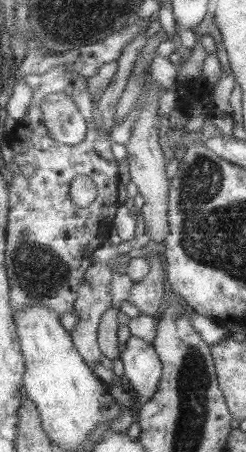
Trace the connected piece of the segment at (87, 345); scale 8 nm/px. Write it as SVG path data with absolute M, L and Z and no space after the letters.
M104 262L90 265L90 269L88 269L86 275L84 275L84 281L82 281L80 287L78 287L78 299L73 309L76 311L78 324L71 334L78 351L82 354L82 357L85 358L86 363L88 363L90 367L92 367L94 363L100 363L100 359L102 359L103 353L99 346L99 329L102 317L112 308L112 299L114 299L112 283L109 281L112 270L112 265L108 265Z

